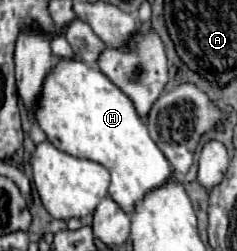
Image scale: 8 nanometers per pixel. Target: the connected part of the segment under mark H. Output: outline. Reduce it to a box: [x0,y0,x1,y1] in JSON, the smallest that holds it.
[35,59,173,215]

